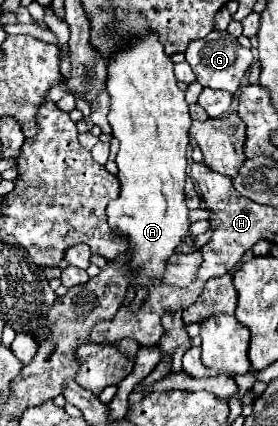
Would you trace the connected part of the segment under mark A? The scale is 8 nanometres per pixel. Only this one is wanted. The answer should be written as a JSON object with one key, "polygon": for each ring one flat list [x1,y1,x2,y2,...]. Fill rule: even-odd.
{"polygon":[[157,35,131,41,113,61,107,65,111,95,109,123,113,137,119,141,119,155,115,159,119,167,121,193,107,205,107,223,119,231,119,237,127,241,127,279,135,289,129,311,137,313,147,297,149,285,161,285,167,271,169,257,179,245,185,245,183,237,189,235,189,207,185,203,183,165,187,167,189,145,189,105,185,93,177,87,173,63,165,55]]}

